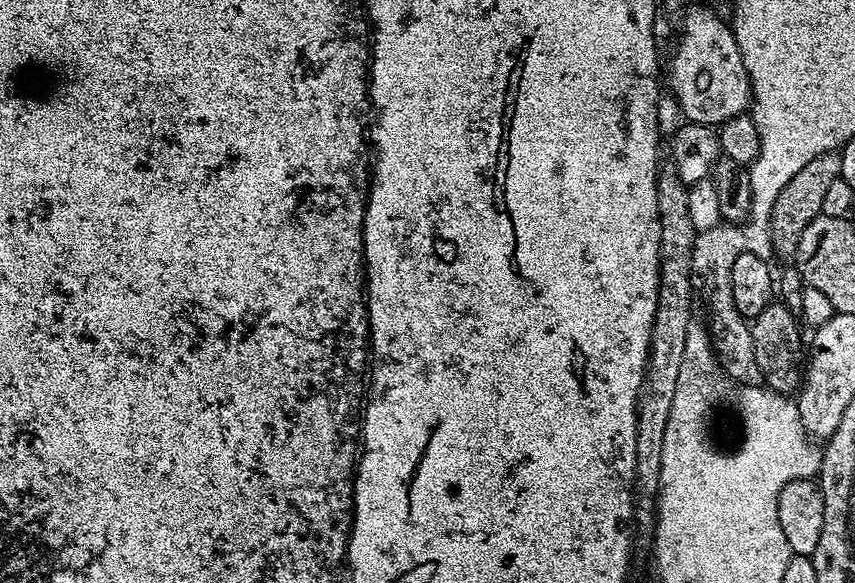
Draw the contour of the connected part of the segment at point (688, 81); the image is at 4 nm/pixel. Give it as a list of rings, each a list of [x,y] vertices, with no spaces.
[[[691,8],[683,13],[684,29],[676,40],[672,57],[666,60],[666,84],[672,87],[685,121],[719,126],[749,111],[752,102],[750,78],[729,21],[708,8]]]

